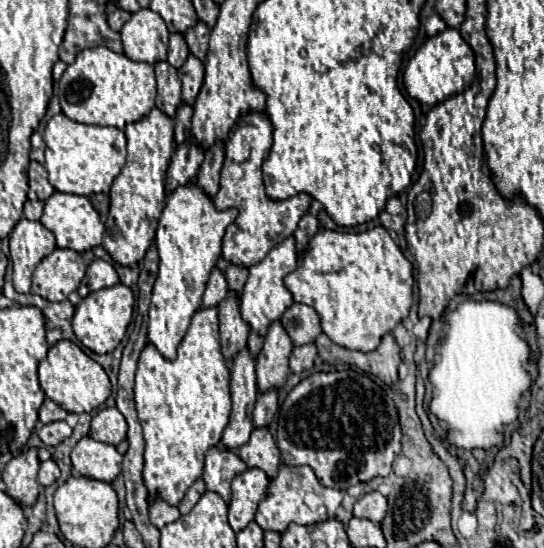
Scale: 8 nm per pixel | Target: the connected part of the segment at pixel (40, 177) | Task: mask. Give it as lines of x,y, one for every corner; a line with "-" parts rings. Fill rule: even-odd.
31,162
29,166
29,188
37,194
37,198
28,198
29,200
38,199
45,202
55,192
55,188
47,180
47,170
39,162

